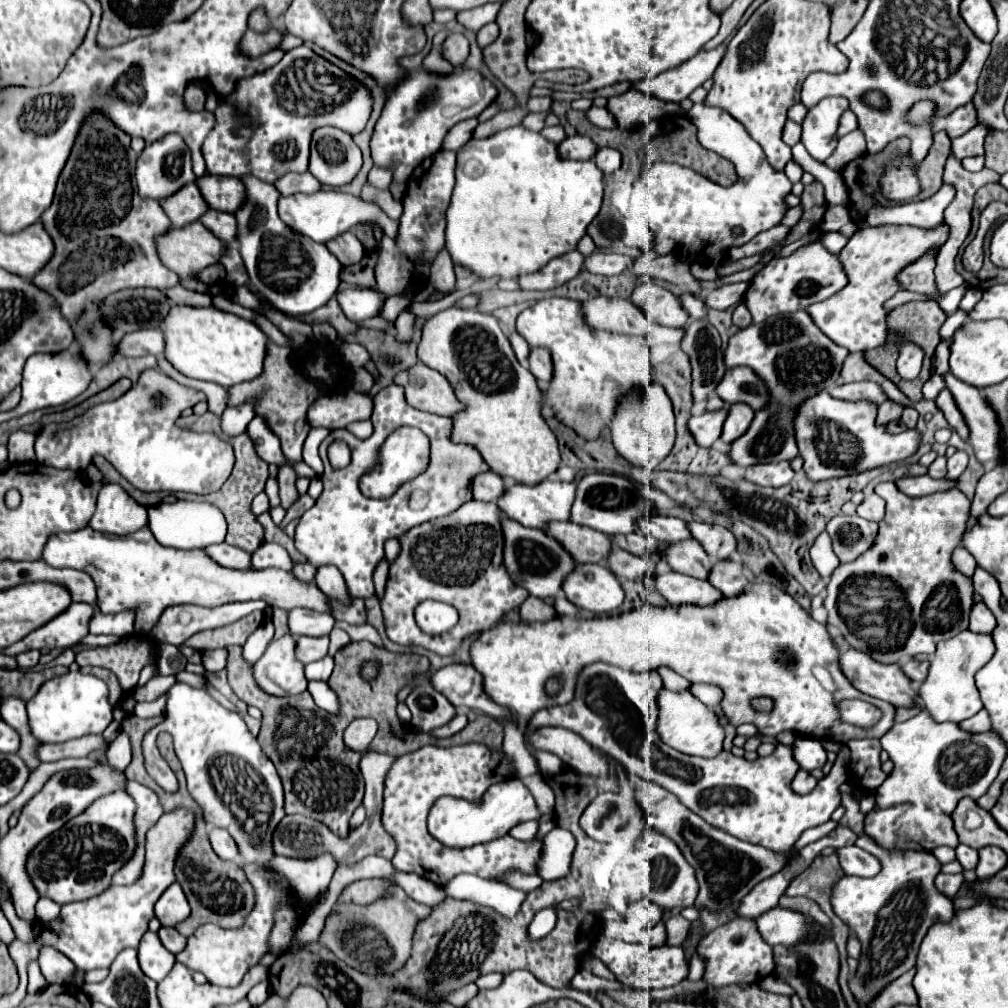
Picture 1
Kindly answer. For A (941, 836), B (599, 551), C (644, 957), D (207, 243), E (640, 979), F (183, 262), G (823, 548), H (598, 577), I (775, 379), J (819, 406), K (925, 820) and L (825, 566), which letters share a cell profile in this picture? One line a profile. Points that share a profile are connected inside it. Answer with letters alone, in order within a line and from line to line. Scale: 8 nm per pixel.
A K
B
C E
D F
G L
H
I
J

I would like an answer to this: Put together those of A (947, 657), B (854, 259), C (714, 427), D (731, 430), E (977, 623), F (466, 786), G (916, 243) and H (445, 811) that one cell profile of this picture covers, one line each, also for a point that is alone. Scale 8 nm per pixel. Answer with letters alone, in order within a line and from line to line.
A
B G
C
D
E
F
H

